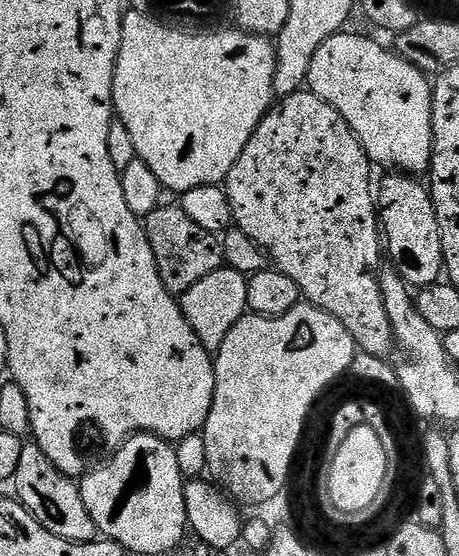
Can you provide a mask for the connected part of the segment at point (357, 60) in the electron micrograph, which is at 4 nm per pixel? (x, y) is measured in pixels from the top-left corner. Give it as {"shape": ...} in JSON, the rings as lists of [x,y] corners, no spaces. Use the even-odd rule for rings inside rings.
{"shape":[[[343,31],[335,35],[332,39],[328,39],[320,47],[320,51],[316,51],[316,59],[312,59],[312,67],[310,68],[310,79],[308,82],[309,92],[315,93],[320,99],[324,99],[324,103],[328,103],[332,107],[336,107],[336,111],[340,111],[340,115],[348,123],[348,127],[356,135],[358,142],[364,147],[364,151],[368,155],[368,159],[375,166],[383,165],[386,171],[397,171],[407,175],[422,175],[427,172],[430,163],[430,153],[434,149],[434,128],[432,127],[432,107],[434,106],[434,94],[432,92],[432,81],[427,74],[422,73],[413,65],[408,63],[402,57],[394,52],[393,48],[377,45],[370,37],[361,37],[358,33],[350,33],[351,31]]]}

